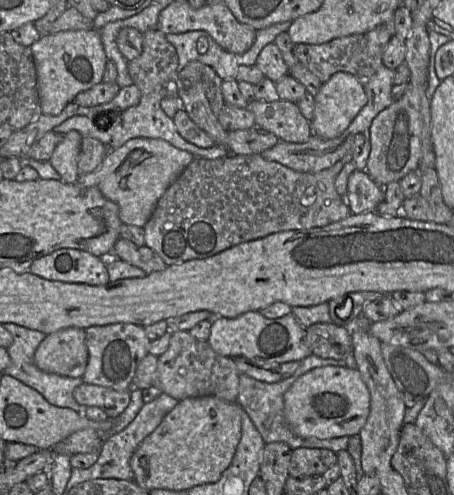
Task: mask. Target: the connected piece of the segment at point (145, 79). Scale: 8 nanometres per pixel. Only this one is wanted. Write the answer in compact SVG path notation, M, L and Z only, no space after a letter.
M157 28L144 32L142 51L138 57L128 61L128 72L142 94L164 90L167 83L176 81L179 73L178 55L175 47L166 40L166 34Z

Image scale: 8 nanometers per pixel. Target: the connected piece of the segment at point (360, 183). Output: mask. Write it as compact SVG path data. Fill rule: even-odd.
M353 171L347 182L345 200L352 214L374 212L384 199L384 187L374 182L366 171Z

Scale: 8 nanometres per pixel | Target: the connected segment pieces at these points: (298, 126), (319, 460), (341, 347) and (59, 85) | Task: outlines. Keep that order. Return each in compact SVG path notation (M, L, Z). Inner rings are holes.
M278 99L273 102L253 100L249 109L255 117L255 126L275 134L279 140L304 143L312 135L310 121L301 113L297 103Z
M299 447L292 450L289 476L308 477L323 475L337 463L337 453L329 449Z
M316 323L305 328L303 342L311 354L323 359L344 360L353 353L351 331L333 323Z
M69 30L42 36L31 45L41 111L59 115L77 94L103 81L108 61L98 30Z

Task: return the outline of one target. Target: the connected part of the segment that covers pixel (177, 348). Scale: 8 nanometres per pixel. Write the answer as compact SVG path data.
M189 331L171 333L168 349L158 357L153 385L178 401L215 396L227 402L237 402L240 374L234 359L217 354L208 341L196 339Z

